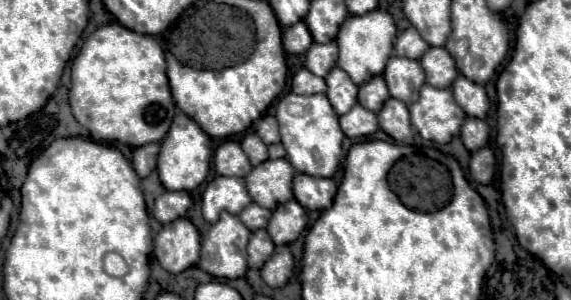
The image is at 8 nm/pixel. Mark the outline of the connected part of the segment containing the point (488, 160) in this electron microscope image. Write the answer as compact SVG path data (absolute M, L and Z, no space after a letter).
M483 147L481 151L475 151L471 155L471 165L469 165L469 175L473 181L487 185L491 183L495 173L495 155L489 147Z

